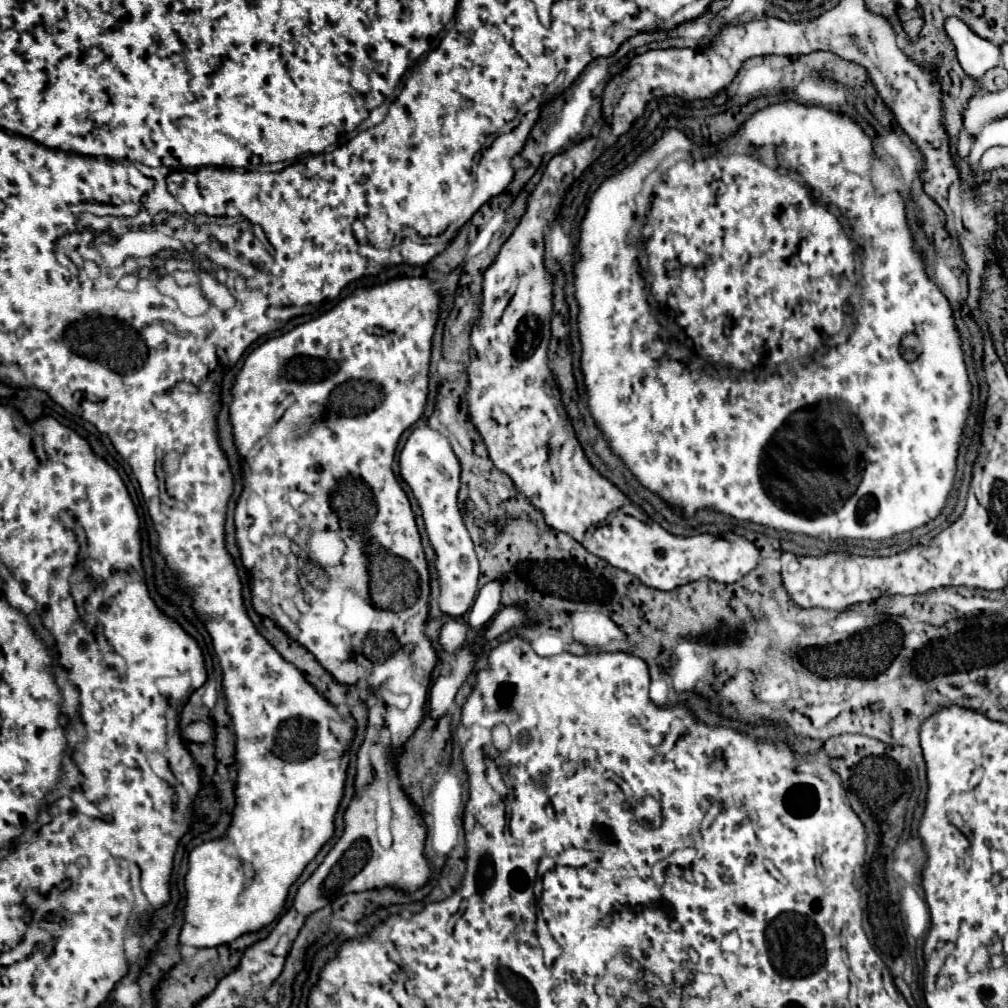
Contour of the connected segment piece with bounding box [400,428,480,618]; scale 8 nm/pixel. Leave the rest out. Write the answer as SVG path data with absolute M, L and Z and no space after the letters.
M416 428L400 456L400 474L410 484L424 516L426 532L430 544L436 550L436 568L440 580L440 595L450 596L438 600L440 610L452 618L462 616L470 610L478 592L480 575L479 562L470 540L470 534L464 526L462 514L458 507L461 468L458 458L444 457L448 452L448 438L432 428Z

